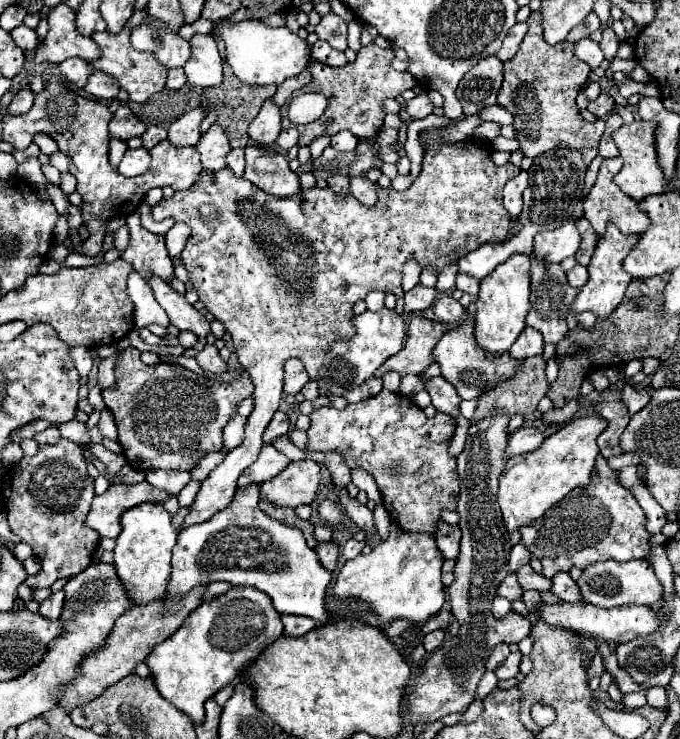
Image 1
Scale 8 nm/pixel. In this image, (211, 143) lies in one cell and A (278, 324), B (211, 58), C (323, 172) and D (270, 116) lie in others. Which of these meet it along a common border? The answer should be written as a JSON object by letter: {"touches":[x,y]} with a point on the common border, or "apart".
{"A":{"touches":[214,171]},"B":"apart","C":"apart","D":"apart"}

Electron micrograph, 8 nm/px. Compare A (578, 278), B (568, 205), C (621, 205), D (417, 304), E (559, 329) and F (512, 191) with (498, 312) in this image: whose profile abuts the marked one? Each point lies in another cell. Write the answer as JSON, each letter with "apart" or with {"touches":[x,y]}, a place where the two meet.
{"A":"apart","B":{"touches":[505,260]},"C":"apart","D":"apart","E":{"touches":[529,293]},"F":"apart"}

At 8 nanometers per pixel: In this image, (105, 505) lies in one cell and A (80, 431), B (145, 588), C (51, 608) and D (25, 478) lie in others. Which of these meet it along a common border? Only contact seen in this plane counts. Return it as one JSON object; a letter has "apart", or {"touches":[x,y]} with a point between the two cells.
{"A":"apart","B":{"touches":[130,508]},"C":"apart","D":{"touches":[87,525]}}

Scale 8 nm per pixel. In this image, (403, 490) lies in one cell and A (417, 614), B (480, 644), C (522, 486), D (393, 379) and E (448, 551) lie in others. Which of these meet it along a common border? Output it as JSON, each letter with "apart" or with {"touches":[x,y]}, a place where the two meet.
{"A":{"touches":[411,532]},"B":{"touches":[459,484]},"C":"apart","D":{"touches":[391,391]},"E":{"touches":[437,527]}}

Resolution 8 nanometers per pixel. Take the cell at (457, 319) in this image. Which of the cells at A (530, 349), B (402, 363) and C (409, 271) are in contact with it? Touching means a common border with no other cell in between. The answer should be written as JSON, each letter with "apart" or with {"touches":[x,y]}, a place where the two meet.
{"A":"apart","B":{"touches":[443,323]},"C":"apart"}

